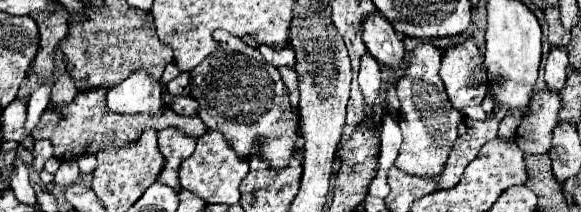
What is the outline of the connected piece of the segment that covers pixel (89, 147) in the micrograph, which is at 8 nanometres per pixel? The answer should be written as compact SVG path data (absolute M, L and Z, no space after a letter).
M92 88L92 92L78 92L76 98L68 106L52 108L48 106L40 116L38 126L32 132L34 140L50 140L54 144L54 156L64 160L74 154L96 154L102 146L108 144L128 144L140 138L146 128L164 130L168 126L176 126L178 130L190 136L202 136L206 132L204 122L198 116L180 116L172 112L172 108L162 106L156 116L124 116L118 112L108 112L106 106L106 88Z

